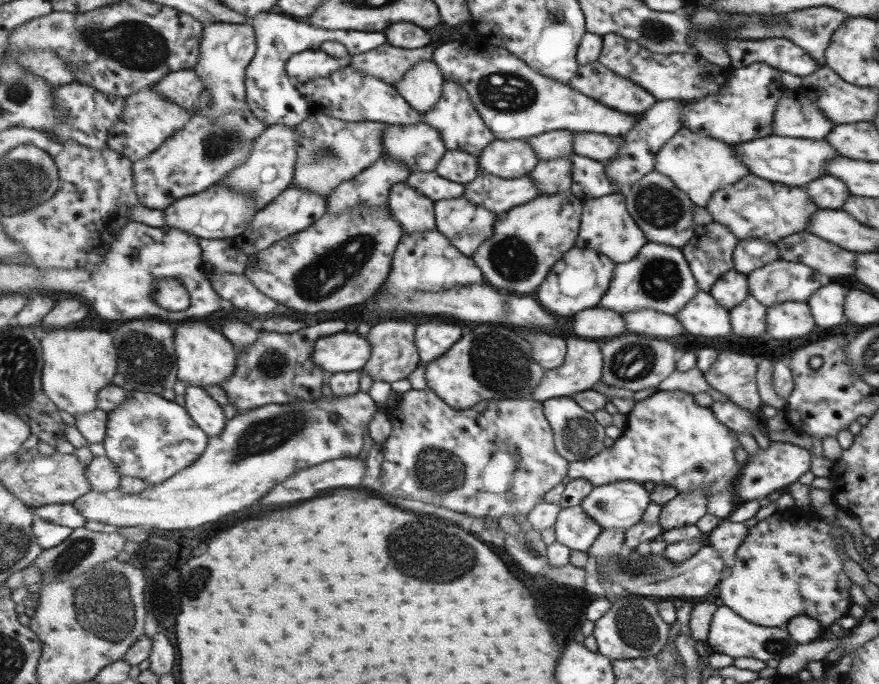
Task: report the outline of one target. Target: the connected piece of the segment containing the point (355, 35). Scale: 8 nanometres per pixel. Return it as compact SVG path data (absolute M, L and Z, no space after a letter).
M269 12L262 13L251 20L251 25L256 31L256 37L258 42L258 49L256 57L249 64L247 75L245 78L245 86L247 86L247 100L252 113L260 117L269 127L277 124L287 124L289 126L297 126L304 120L310 117L308 99L303 97L301 92L297 90L293 80L287 76L286 66L287 61L302 50L308 50L318 48L324 42L328 40L335 40L344 44L347 50L352 55L365 54L366 52L375 50L387 43L387 35L385 32L363 32L363 31L327 31L321 28L317 28L305 20L300 18L291 18L289 15L282 12Z

